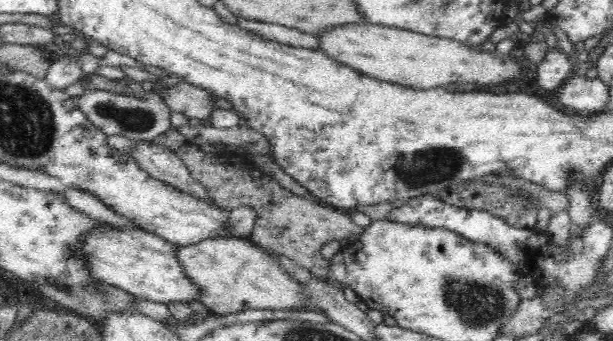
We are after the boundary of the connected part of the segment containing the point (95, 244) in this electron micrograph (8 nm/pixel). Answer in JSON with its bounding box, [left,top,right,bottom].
[79,225,200,305]

